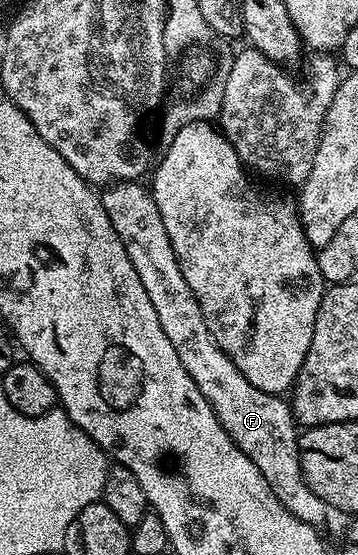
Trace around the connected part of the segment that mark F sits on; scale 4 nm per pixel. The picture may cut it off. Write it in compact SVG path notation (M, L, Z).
M143 182L114 183L105 186L99 192L102 209L106 209L106 217L110 217L110 225L114 225L114 233L118 233L118 241L122 241L122 249L126 249L126 257L130 257L130 265L134 265L134 273L138 273L138 281L142 281L142 289L146 289L146 297L150 297L150 305L154 305L154 313L158 313L158 321L166 332L166 338L170 345L174 345L174 353L178 353L178 361L186 368L186 373L194 377L194 385L198 385L198 393L206 397L206 401L214 409L222 429L230 433L230 437L258 465L258 473L266 477L266 485L302 521L317 529L323 528L324 514L330 511L328 503L306 485L306 477L302 473L302 461L300 460L300 440L298 438L298 424L296 416L292 414L292 408L287 398L279 395L271 395L262 389L254 389L242 373L238 373L238 367L226 353L214 341L209 327L206 326L206 317L202 317L202 305L198 305L198 297L186 285L186 277L182 277L182 269L178 269L178 257L174 257L174 249L170 245L170 237L166 237L166 225L162 225L162 213L158 213L158 205L152 199L152 192Z

